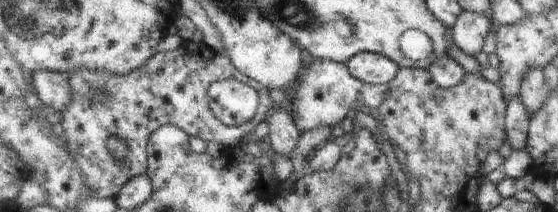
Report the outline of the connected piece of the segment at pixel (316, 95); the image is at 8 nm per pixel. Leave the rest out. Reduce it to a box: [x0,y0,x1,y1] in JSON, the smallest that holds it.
[287,59,391,135]

